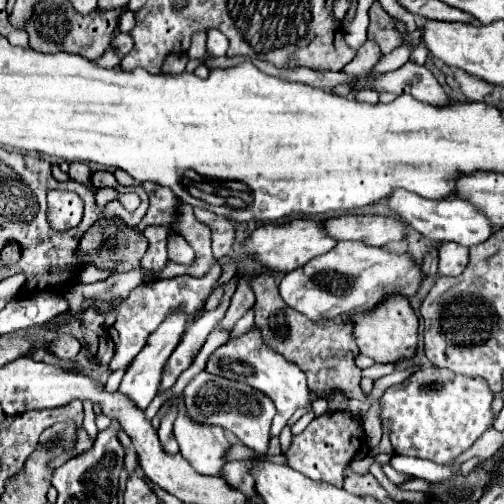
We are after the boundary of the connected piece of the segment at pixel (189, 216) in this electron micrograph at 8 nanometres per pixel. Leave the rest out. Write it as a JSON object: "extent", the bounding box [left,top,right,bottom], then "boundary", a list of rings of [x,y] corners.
{"extent":[150,204,214,280],"boundary":[[[183,204],[179,212],[181,214],[174,222],[174,230],[194,248],[194,252],[196,252],[194,264],[184,266],[184,264],[176,264],[176,262],[166,262],[166,268],[162,268],[160,272],[150,272],[150,280],[172,278],[178,274],[204,276],[204,272],[208,272],[208,268],[214,262],[210,228],[196,219],[193,207],[189,204]]]}

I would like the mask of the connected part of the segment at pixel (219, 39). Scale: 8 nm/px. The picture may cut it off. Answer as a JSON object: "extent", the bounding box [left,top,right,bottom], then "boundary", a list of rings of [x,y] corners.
{"extent":[208,30,228,56],"boundary":[[[208,30],[208,52],[214,56],[224,56],[228,50],[228,38],[218,30]]]}

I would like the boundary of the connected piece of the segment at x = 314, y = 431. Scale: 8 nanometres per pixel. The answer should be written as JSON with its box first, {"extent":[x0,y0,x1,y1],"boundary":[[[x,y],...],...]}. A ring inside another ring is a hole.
{"extent":[284,412,364,488],"boundary":[[[328,412],[318,418],[314,418],[304,432],[298,436],[292,436],[290,448],[284,452],[286,464],[294,468],[296,472],[302,472],[304,476],[320,482],[330,482],[337,488],[343,488],[342,474],[356,450],[364,446],[364,428],[362,420],[350,412]]]}

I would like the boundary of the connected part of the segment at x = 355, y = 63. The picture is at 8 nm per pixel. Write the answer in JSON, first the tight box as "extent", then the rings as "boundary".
{"extent":[342,40,382,76],"boundary":[[[366,40],[366,50],[360,48],[356,58],[350,64],[346,64],[342,70],[348,76],[366,76],[372,70],[372,66],[378,62],[380,56],[382,56],[380,48],[376,48],[376,44],[372,40]]]}

